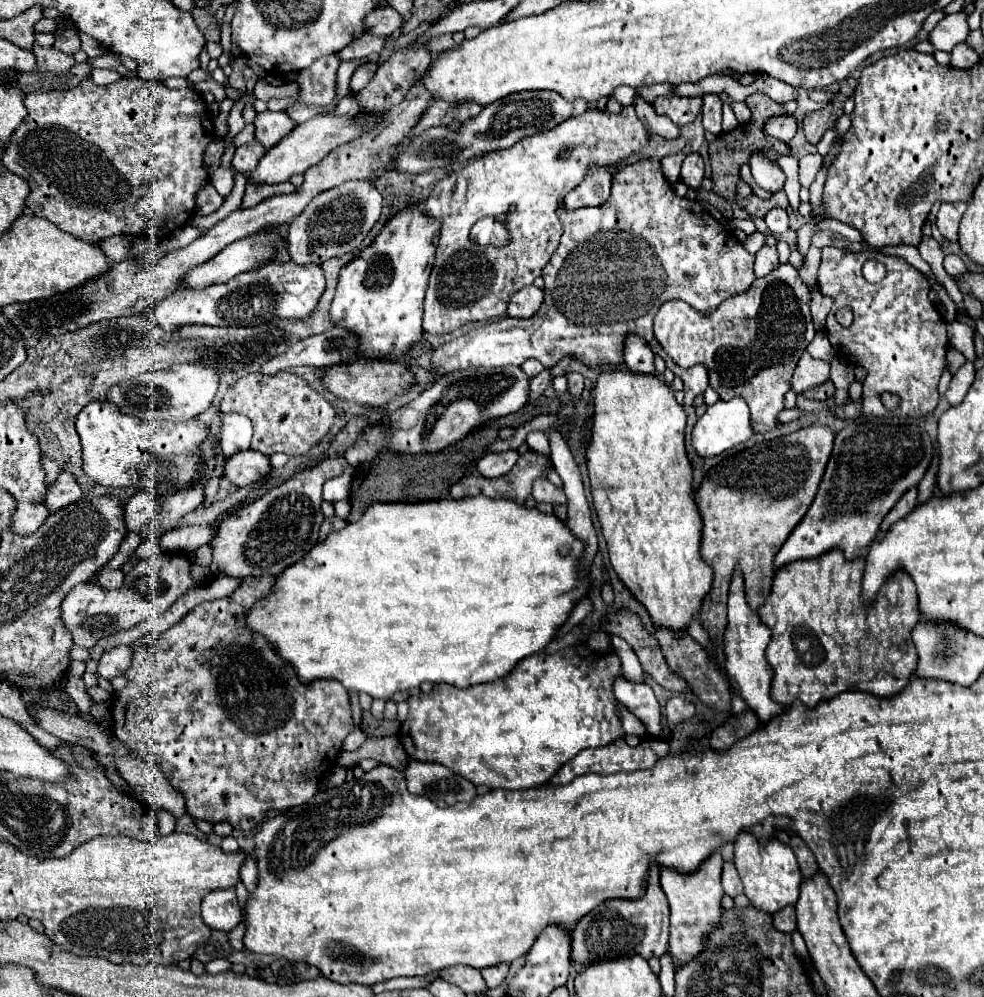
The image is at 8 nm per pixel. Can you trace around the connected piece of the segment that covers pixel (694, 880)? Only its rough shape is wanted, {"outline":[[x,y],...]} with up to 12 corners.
{"outline":[[722,856],[660,868],[674,966],[720,922]]}

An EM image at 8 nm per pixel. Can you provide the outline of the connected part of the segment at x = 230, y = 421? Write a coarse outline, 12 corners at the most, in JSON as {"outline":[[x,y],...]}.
{"outline":[[220,414],[224,456],[250,448],[252,424],[242,414]]}

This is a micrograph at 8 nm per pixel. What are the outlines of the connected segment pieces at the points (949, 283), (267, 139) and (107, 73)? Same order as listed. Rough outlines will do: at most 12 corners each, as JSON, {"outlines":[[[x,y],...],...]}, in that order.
{"outlines":[[[934,238],[918,246],[922,260],[944,284],[958,310],[964,310],[964,296],[942,266],[944,252]],[[286,112],[256,116],[256,140],[268,150],[296,126]],[[104,68],[90,74],[98,86],[108,86],[120,80],[116,70]]]}

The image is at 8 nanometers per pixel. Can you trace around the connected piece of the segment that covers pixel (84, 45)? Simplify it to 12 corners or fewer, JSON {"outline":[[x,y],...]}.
{"outline":[[79,31],[81,48],[89,58],[105,53],[94,38]]}

